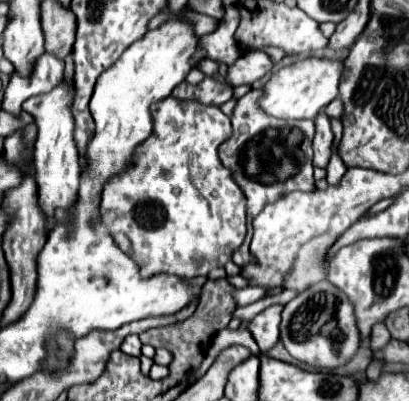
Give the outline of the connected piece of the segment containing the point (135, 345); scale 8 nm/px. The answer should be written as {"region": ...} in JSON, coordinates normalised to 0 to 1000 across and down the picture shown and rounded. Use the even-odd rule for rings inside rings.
{"region":[[[315,835],[301,850],[296,875],[301,880],[315,880],[315,885],[330,885],[330,890],[345,890],[345,850],[340,850],[340,835]]]}

